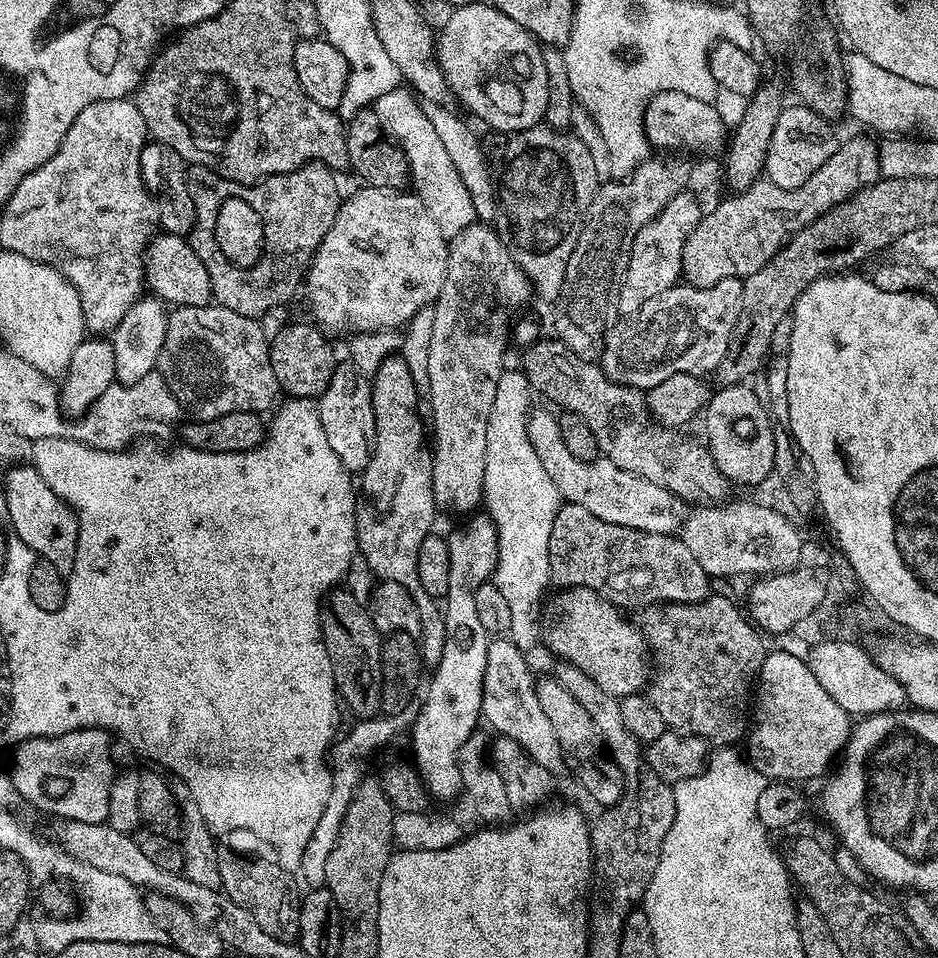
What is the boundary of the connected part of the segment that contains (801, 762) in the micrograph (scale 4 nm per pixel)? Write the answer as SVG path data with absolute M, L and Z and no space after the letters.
M774 649L767 653L756 679L746 738L746 752L757 775L772 782L823 777L848 743L851 729L848 712L819 685L802 656Z

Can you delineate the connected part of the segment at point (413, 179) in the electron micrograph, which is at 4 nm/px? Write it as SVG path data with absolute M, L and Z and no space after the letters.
M401 86L383 94L374 105L378 122L382 122L384 133L399 144L408 163L410 188L416 197L426 206L430 218L438 222L446 238L457 236L466 226L477 219L474 202L463 185L459 172L446 154L442 141L434 132L430 119L421 108L421 101L407 87Z

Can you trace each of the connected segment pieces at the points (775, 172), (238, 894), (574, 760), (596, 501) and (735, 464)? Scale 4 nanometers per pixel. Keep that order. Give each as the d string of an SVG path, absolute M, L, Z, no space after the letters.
M799 102L789 103L780 109L778 122L774 122L774 134L770 134L770 146L766 150L763 175L782 190L794 190L836 153L838 139L832 133L833 125L818 115L813 108Z
M221 851L218 858L220 888L238 906L242 906L266 930L276 938L293 941L299 937L298 918L300 917L300 900L296 888L292 885L293 873L287 867L276 863L275 859L255 860L252 856L239 856L236 852Z
M548 674L535 681L538 702L542 711L550 721L554 734L562 746L567 763L573 768L572 776L584 787L584 792L596 804L601 804L601 809L607 810L622 798L624 793L624 775L622 770L602 751L602 741L598 726L590 722L590 714L577 702L570 690L566 690L556 680L555 675Z
M533 407L528 413L530 446L534 446L534 454L538 454L546 474L550 474L550 482L558 486L561 501L582 506L584 512L594 514L594 518L602 518L602 522L614 522L614 526L626 526L663 536L681 531L682 504L671 492L621 468L603 472L598 466L599 463L574 458L574 454L566 450L566 442L562 442L562 430L557 413L551 407L543 407Z
M729 384L711 393L703 413L702 421L708 427L706 443L712 449L712 457L716 460L718 470L733 484L760 484L767 476L773 475L775 466L775 440L772 433L773 421L770 419L766 404L755 396L751 387L744 384Z

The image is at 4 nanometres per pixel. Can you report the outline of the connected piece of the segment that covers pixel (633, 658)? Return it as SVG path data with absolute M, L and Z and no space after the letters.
M570 588L563 593L564 601L560 604L560 617L552 629L547 629L546 644L554 655L565 664L578 666L582 674L590 674L606 694L617 698L639 693L650 680L650 653L648 645L644 642L644 635L639 627L627 620L625 613L617 605L613 604L608 597L601 592L595 592L589 588Z

